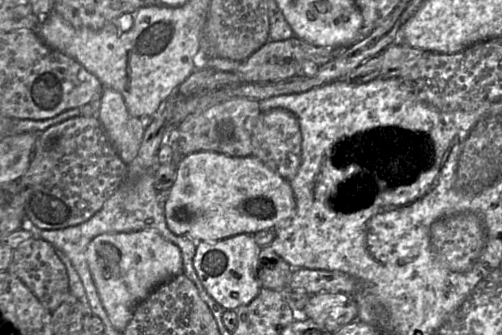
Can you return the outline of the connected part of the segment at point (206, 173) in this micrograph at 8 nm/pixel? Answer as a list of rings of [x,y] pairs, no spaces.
[[[199,151],[180,161],[175,182],[163,207],[167,226],[175,235],[188,237],[193,241],[217,242],[239,234],[253,235],[275,228],[293,215],[295,205],[289,180],[272,171],[258,158],[230,157],[212,151]]]

